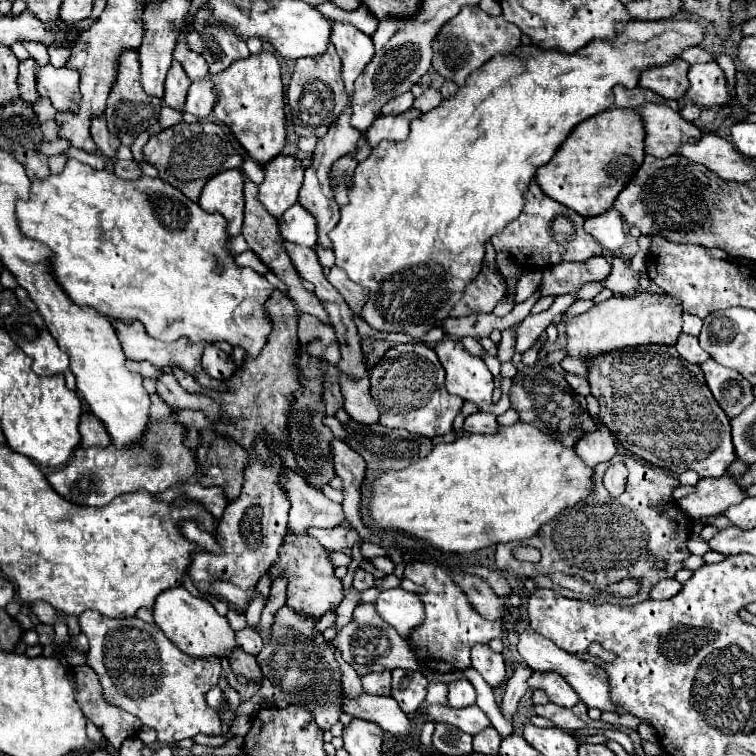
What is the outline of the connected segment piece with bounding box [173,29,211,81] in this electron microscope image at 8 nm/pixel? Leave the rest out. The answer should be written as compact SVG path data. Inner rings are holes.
M185 29L181 31L181 35L179 35L179 39L177 39L177 45L175 45L175 51L173 51L173 59L175 59L175 61L181 61L185 73L187 73L187 77L189 77L191 81L209 77L211 73L209 73L209 67L207 67L205 59L203 59L199 53L191 51L191 49L185 45L183 35L185 35Z

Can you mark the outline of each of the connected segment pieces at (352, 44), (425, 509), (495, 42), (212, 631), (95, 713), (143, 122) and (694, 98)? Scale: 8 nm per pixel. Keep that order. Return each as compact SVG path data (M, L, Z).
M333 23L331 43L335 45L335 49L337 49L339 57L341 57L341 63L343 63L341 75L343 75L345 91L351 97L355 79L361 75L363 67L373 57L373 41L371 41L369 35L361 33L353 25Z
M515 423L511 427L499 427L499 433L495 435L463 435L453 443L441 443L435 445L433 451L419 459L417 463L411 463L411 467L405 467L401 471L385 471L381 473L373 485L371 485L371 495L369 495L369 523L383 529L383 531L395 531L395 533L403 533L407 537L419 539L423 543L433 545L435 549L443 551L443 553L469 553L469 551L477 551L477 549L485 549L497 543L509 543L509 541L523 541L533 537L539 527L551 519L555 519L563 509L577 505L581 499L585 499L585 495L591 489L591 475L593 471L589 467L585 467L585 463L577 457L575 449L567 449L563 447L557 439L553 439L547 433L541 433L539 429L527 425L527 423Z
M477 5L475 7L463 7L459 15L455 15L451 21L447 21L439 35L433 41L433 69L441 73L447 81L457 83L457 87L465 87L467 77L485 65L489 59L495 55L511 55L515 49L521 45L521 31L517 25L507 23L501 15L499 17L489 17L485 11L481 11Z
M183 585L163 591L155 601L153 615L155 615L155 623L161 627L161 631L187 655L193 655L193 657L207 657L207 655L227 657L229 651L237 645L235 633L229 627L227 617L221 617L207 599L191 595Z
M89 665L75 667L73 679L77 685L77 703L81 705L85 717L101 729L111 747L119 749L127 737L139 733L141 721L135 715L103 699L103 687L99 687L99 679Z
M123 51L123 55L119 55L119 71L115 87L111 87L111 95L105 107L105 121L109 125L109 131L115 133L123 145L131 145L135 135L147 131L147 127L159 121L159 111L161 111L161 99L147 95L141 87L137 51Z
M715 61L699 63L689 67L689 89L683 93L681 101L695 103L699 107L725 105L729 101L729 91L725 85L725 75Z

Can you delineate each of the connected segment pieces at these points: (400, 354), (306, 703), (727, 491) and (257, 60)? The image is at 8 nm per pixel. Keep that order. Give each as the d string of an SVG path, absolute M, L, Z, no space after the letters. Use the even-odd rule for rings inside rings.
M421 343L395 345L385 353L371 371L371 397L379 407L379 423L425 437L451 433L451 423L463 407L463 399L449 395L445 389L443 371L437 371L437 353Z
M283 605L283 607L281 607L281 609L277 611L277 613L275 613L275 617L273 617L273 623L271 623L271 633L269 633L269 643L265 643L265 645L263 645L263 649L261 649L261 653L257 655L257 663L259 663L259 667L261 667L261 671L263 671L263 681L261 681L261 689L257 691L257 703L261 701L261 697L265 697L265 695L267 695L267 699L273 699L273 701L283 701L283 703L289 703L289 705L297 705L297 707L307 707L307 711L311 711L311 715L313 715L313 719L315 719L315 723L319 725L319 729L323 729L325 725L327 725L327 729L331 729L329 725L335 725L335 723L339 721L339 717L341 717L341 715L345 713L345 711L343 711L343 701L345 701L345 695L343 695L343 685L341 685L341 667L339 667L339 663L337 663L337 659L335 659L335 647L333 647L333 643L331 643L331 641L327 641L327 639L323 637L323 633L319 633L319 631L315 629L315 627L317 627L317 621L319 621L319 619L307 619L307 617L305 617L303 613L299 613L299 611L291 611L291 609L287 607L287 605ZM319 713L333 713L333 715L335 715L335 723L323 723L323 721L319 719Z
M731 477L699 479L695 491L677 501L677 504L690 519L696 520L702 516L721 515L743 497L745 491L741 491Z
M263 49L247 59L237 59L221 73L211 75L217 101L213 113L223 121L245 151L261 165L269 163L285 145L285 101L283 101L283 81L281 67L275 51Z

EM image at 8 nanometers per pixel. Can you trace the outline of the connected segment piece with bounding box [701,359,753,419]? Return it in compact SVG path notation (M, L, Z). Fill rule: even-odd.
M707 359L701 369L713 397L729 419L737 417L753 401L751 383L747 383L747 379L743 379L735 369L727 369L713 359Z

